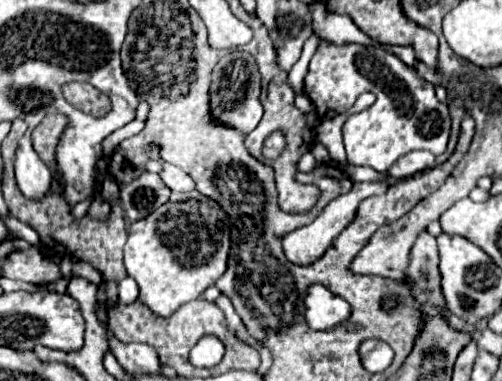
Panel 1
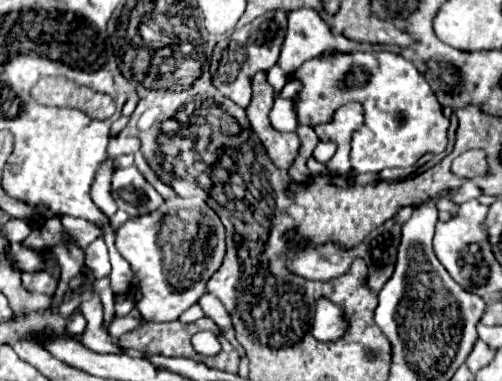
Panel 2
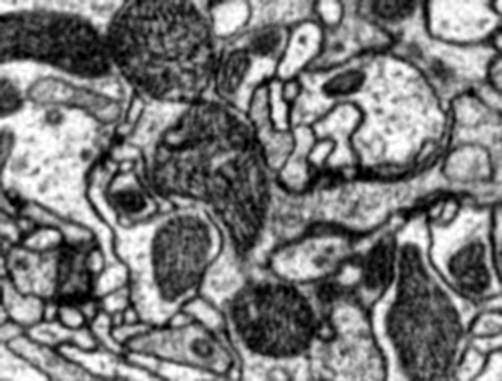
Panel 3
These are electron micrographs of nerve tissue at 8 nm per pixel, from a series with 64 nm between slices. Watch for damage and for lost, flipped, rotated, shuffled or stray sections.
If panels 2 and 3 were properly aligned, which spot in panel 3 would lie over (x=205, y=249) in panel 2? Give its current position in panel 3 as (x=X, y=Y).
(x=200, y=252)

